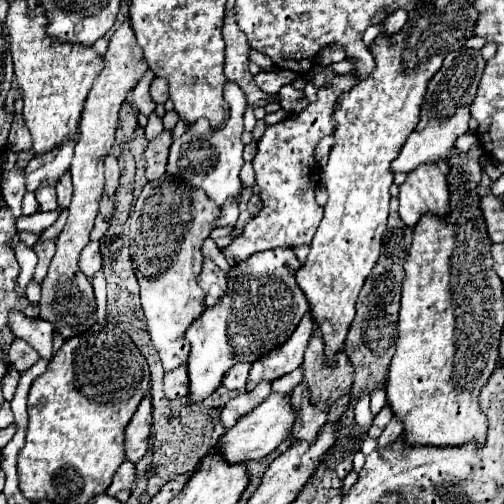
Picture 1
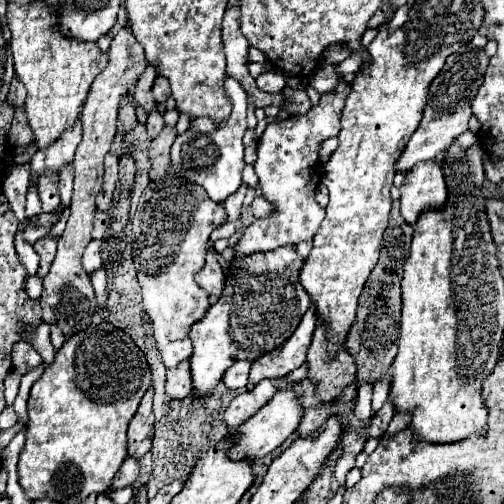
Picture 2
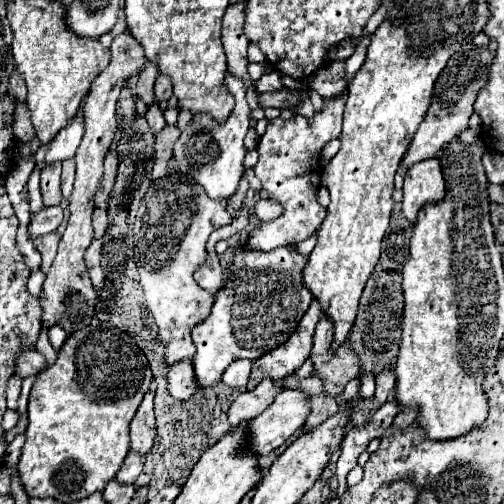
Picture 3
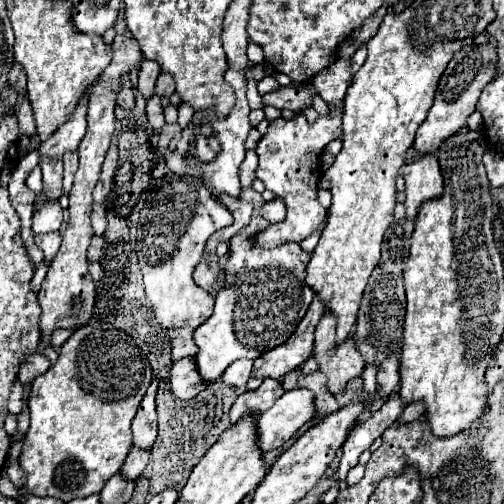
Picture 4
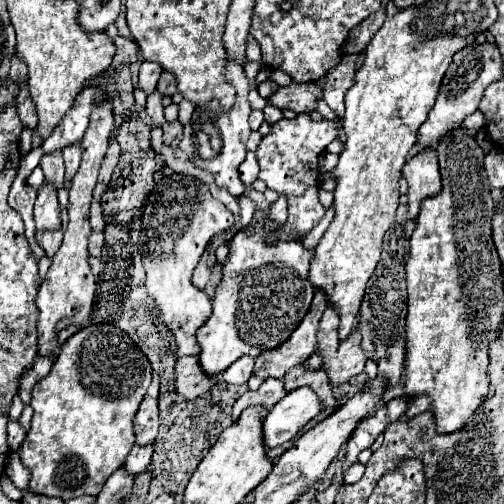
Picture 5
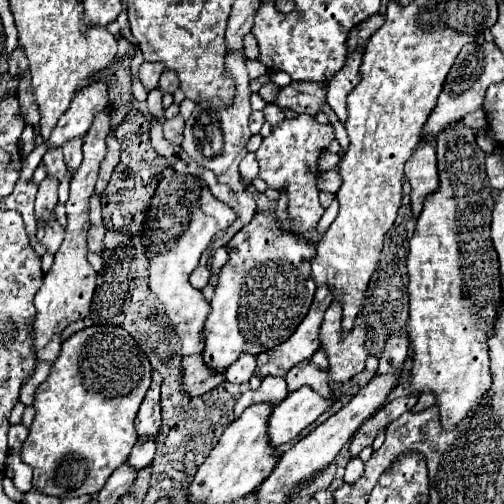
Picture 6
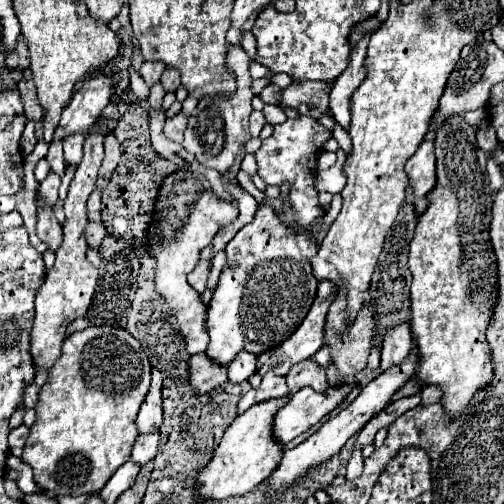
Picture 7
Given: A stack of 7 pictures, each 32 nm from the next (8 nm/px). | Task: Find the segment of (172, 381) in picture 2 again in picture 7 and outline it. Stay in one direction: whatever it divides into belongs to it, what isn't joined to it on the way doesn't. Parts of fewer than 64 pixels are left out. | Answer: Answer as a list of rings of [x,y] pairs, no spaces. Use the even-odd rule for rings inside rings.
[[[194,354],[190,358],[190,386],[198,394],[210,392],[224,382],[228,382],[228,366],[212,362],[208,354]]]

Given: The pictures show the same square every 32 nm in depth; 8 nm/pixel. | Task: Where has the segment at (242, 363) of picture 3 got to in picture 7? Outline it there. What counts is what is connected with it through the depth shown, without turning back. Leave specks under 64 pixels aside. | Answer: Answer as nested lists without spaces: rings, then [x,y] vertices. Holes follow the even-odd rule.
[[[240,352],[236,360],[232,360],[232,364],[228,366],[230,382],[244,382],[254,372],[256,372],[256,354],[250,354],[250,352]]]

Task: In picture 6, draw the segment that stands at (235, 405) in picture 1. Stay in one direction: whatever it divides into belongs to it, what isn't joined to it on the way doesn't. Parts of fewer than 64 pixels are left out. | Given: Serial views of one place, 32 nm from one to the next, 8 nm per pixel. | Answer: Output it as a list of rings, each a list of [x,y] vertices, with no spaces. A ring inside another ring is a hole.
[[[266,376],[258,390],[248,390],[242,394],[242,398],[236,402],[234,414],[240,416],[248,406],[258,404],[258,402],[280,402],[280,400],[284,400],[284,396],[288,396],[284,378]]]

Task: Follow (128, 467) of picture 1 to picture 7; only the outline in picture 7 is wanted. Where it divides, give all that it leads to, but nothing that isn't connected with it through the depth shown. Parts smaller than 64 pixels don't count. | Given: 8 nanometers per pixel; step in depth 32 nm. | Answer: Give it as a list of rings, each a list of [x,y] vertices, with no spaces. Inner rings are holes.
[[[160,430],[148,432],[148,434],[138,434],[134,448],[132,448],[132,460],[138,462],[140,466],[144,466],[148,460],[152,460],[156,456],[160,444]]]

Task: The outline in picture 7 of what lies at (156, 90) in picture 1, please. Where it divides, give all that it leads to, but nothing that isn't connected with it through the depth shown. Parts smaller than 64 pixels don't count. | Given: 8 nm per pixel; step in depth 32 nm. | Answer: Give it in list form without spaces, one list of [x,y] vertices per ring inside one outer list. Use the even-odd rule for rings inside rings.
[[[166,68],[160,82],[164,84],[166,92],[176,92],[180,86],[180,72],[176,68]]]

